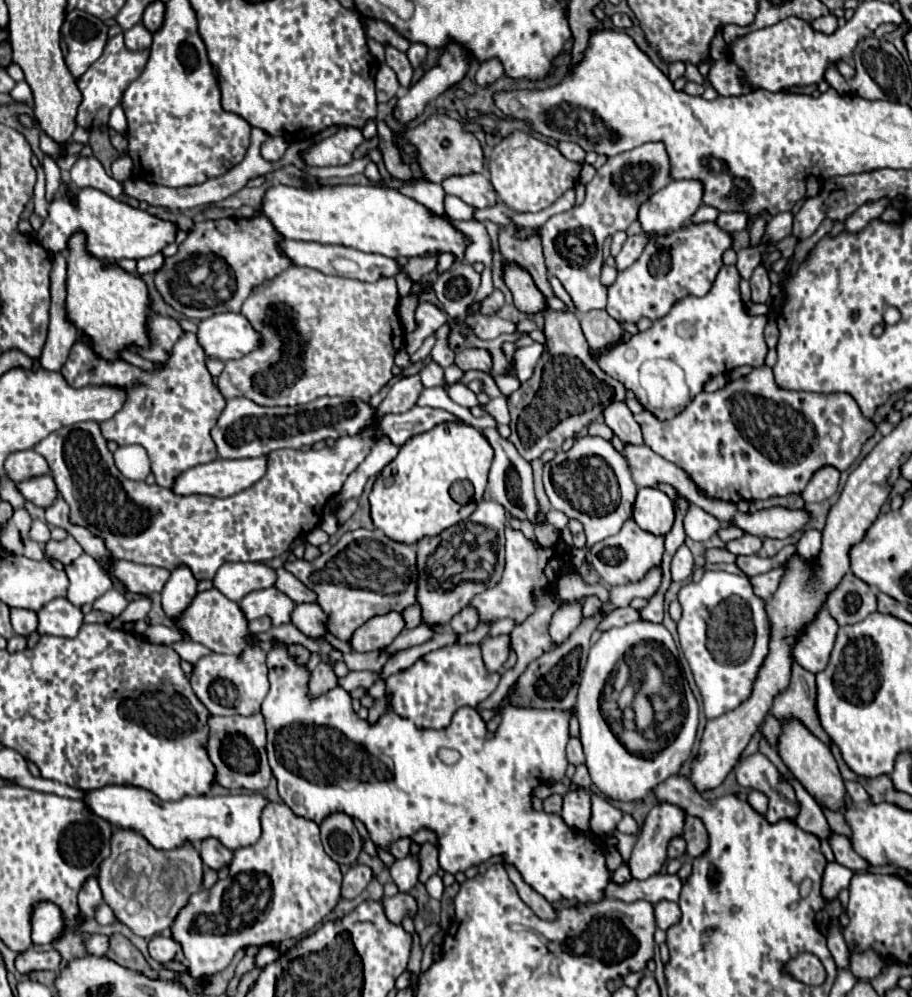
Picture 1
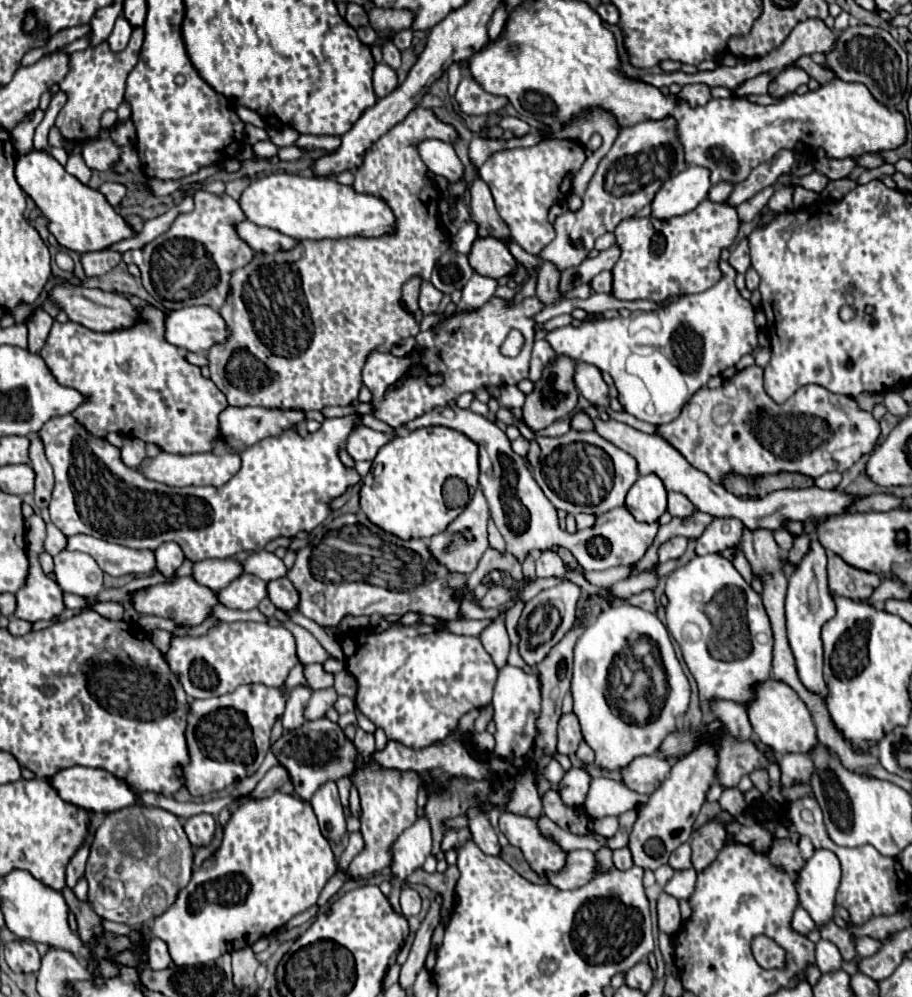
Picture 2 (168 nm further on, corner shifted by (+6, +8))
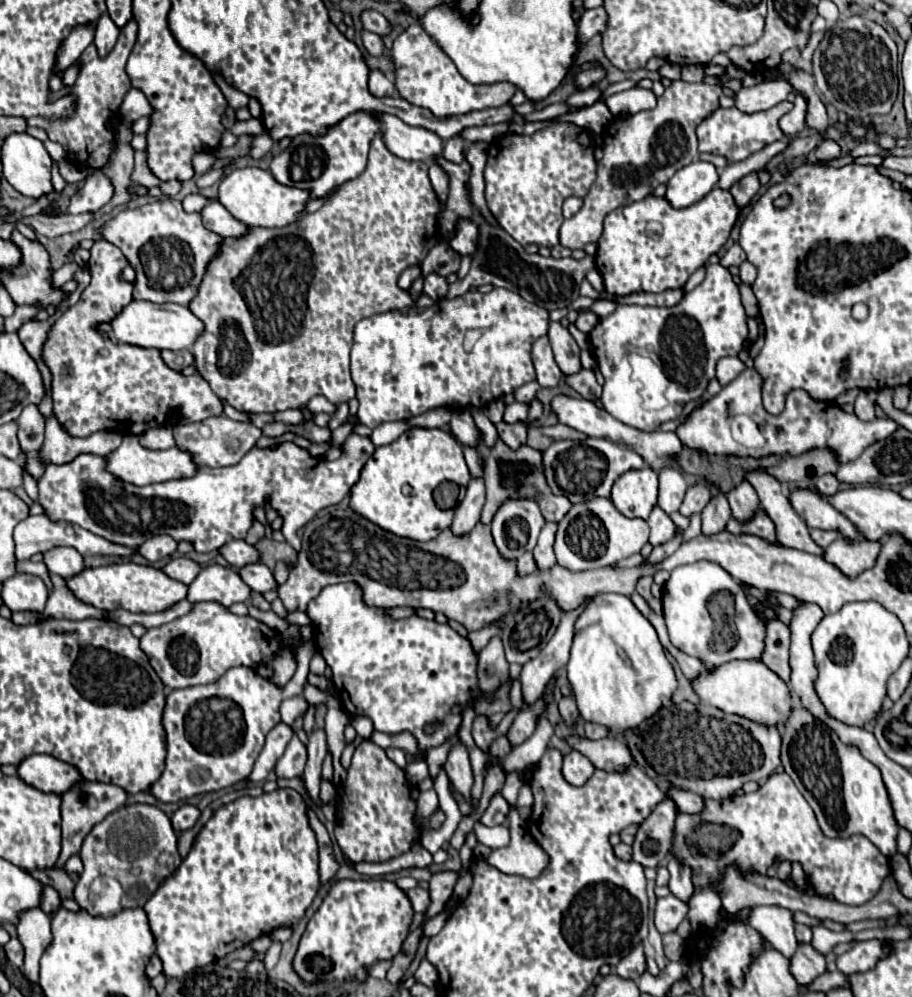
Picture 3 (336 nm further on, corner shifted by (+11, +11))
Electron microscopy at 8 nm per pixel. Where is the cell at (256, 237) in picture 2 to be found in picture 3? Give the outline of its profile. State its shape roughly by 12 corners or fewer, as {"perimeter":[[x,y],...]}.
{"perimeter":[[218,201],[200,215],[204,227],[220,237],[242,237],[248,227]]}

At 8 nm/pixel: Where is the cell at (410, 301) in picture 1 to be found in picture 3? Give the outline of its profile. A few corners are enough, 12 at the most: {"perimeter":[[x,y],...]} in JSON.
{"perimeter":[[420,265],[402,271],[398,279],[402,289],[410,289],[420,275]]}

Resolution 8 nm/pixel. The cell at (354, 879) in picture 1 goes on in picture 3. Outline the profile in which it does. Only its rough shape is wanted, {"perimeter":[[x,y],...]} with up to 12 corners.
{"perimeter":[[372,741],[338,789],[334,835],[354,863],[420,839],[406,773]]}

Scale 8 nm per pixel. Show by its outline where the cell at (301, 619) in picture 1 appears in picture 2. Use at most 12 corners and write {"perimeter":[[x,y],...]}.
{"perimeter":[[287,578],[267,584],[269,600],[289,614],[299,608],[299,592]]}

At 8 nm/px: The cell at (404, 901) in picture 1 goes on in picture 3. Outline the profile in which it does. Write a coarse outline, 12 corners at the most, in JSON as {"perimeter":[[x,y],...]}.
{"perimeter":[[426,889],[406,891],[414,911],[426,913],[430,893]]}

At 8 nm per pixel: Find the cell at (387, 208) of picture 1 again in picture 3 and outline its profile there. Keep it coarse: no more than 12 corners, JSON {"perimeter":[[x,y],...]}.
{"perimeter":[[258,167],[222,177],[218,201],[248,227],[302,217],[308,191]]}

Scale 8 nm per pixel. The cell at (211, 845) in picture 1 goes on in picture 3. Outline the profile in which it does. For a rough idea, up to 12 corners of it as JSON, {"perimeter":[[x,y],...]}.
{"perimeter":[[182,805],[172,815],[176,833],[190,829],[200,811],[194,805]]}

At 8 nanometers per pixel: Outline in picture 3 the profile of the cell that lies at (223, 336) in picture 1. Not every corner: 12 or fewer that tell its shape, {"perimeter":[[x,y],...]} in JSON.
{"perimeter":[[136,301],[102,325],[114,343],[190,349],[204,325],[184,305]]}

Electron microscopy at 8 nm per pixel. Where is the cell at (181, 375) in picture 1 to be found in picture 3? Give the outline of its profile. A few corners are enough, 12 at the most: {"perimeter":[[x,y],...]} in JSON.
{"perimeter":[[94,241],[90,285],[44,345],[74,437],[222,415],[196,373],[96,325],[132,301],[122,251]]}

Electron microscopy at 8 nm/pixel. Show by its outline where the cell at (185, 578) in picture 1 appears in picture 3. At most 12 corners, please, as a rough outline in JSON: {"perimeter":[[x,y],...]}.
{"perimeter":[[170,535],[148,537],[138,553],[160,561],[176,551]]}

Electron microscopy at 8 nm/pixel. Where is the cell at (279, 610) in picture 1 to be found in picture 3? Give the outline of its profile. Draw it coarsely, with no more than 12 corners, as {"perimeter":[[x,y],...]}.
{"perimeter":[[208,565],[188,585],[190,603],[246,601],[234,567]]}

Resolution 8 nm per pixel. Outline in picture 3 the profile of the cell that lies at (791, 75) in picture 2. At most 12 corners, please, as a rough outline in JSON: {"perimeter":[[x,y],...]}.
{"perimeter":[[762,81],[736,93],[742,113],[772,109],[790,93],[786,81]]}

